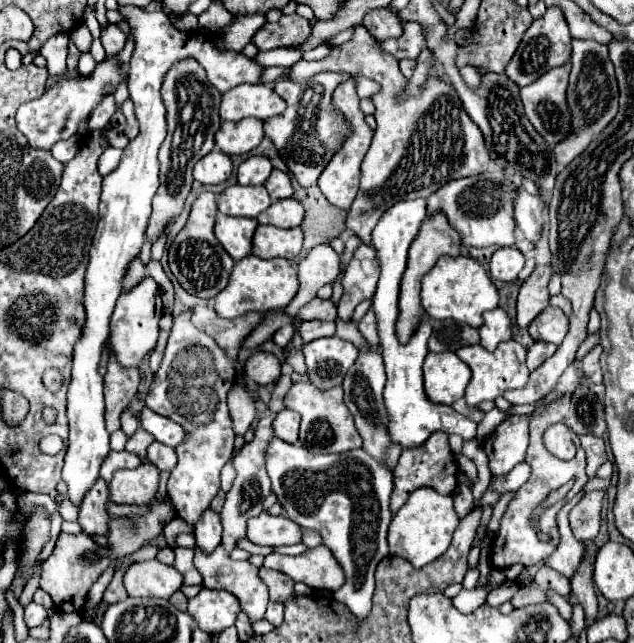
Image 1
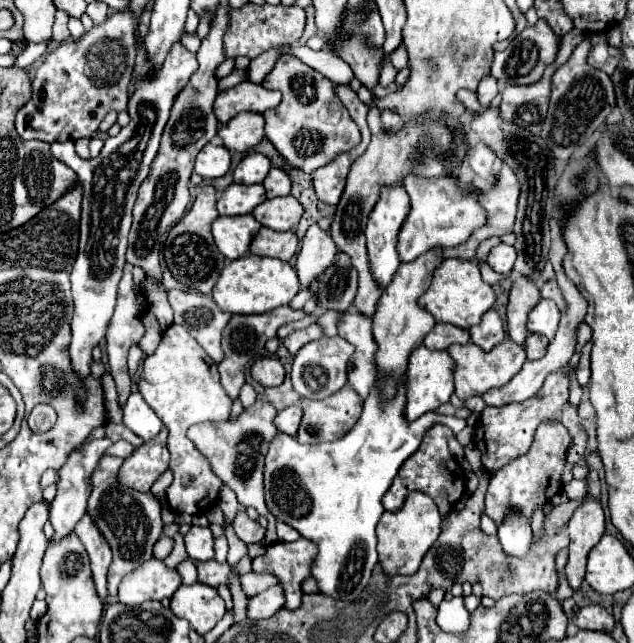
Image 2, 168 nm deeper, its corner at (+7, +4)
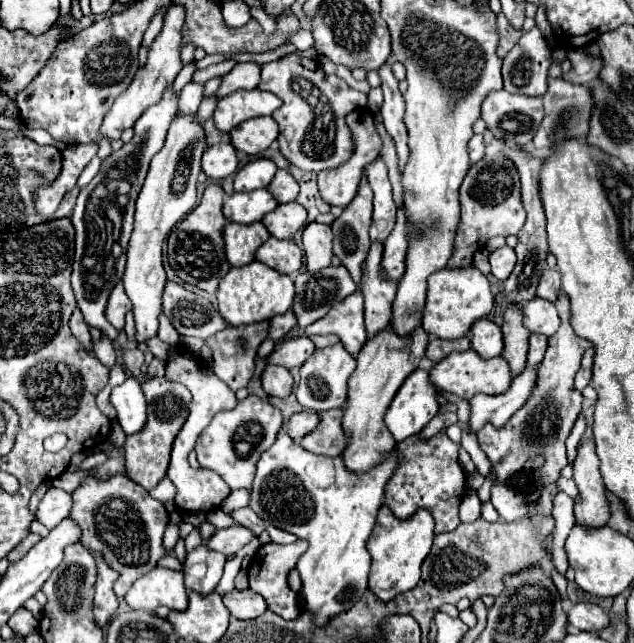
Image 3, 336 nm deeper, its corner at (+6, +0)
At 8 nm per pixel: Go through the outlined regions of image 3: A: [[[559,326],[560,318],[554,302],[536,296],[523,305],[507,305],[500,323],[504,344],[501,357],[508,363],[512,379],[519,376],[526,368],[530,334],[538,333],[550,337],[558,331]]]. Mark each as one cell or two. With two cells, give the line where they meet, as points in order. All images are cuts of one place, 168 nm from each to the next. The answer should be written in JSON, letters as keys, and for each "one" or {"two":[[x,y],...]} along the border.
{"A":{"two":[[522,305],[522,322],[531,332]]}}

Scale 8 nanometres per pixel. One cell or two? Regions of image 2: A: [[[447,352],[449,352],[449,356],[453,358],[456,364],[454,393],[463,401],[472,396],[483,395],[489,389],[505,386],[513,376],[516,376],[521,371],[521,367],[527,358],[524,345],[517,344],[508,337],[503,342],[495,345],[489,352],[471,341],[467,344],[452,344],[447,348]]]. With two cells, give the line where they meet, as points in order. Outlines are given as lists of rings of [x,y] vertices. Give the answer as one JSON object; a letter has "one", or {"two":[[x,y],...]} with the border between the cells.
{"A":"one"}

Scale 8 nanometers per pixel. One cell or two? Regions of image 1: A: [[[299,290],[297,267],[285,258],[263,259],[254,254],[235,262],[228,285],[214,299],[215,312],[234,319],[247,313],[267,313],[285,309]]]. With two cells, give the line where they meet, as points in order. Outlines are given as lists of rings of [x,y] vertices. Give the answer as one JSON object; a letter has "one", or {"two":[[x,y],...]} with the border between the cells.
{"A":"one"}

